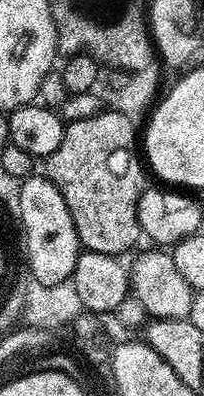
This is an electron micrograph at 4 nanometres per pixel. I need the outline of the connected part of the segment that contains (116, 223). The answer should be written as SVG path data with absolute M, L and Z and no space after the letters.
M107 108L88 119L68 121L57 152L45 160L45 177L61 192L84 251L123 256L141 239L137 208L145 189L145 166L140 151L135 151L135 130L136 123Z

